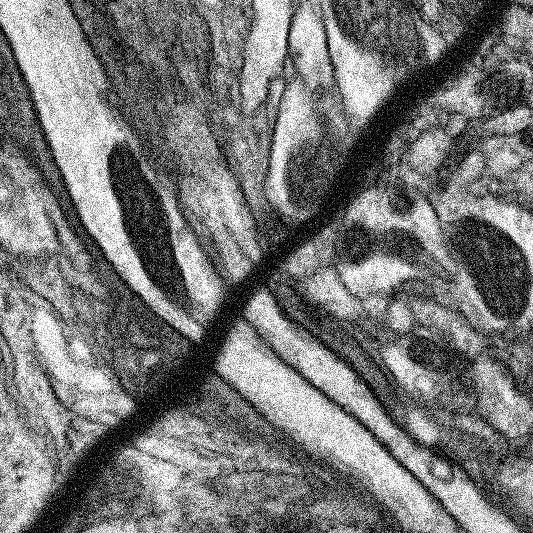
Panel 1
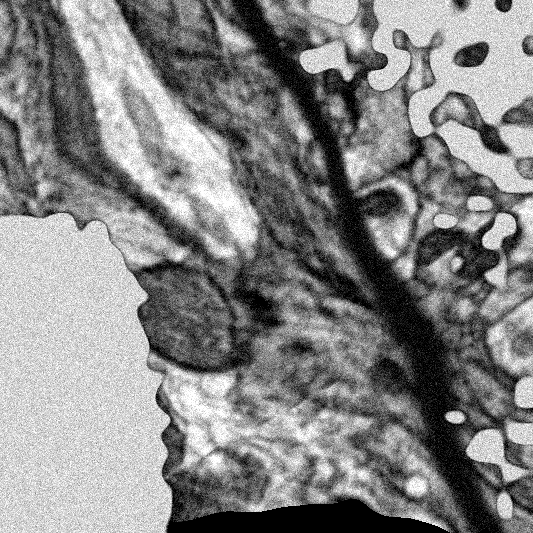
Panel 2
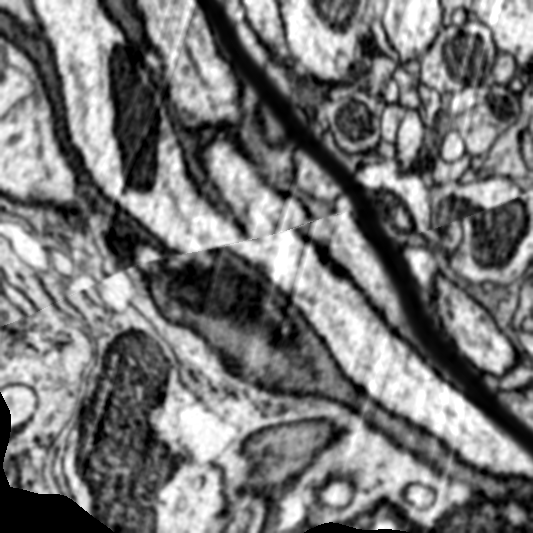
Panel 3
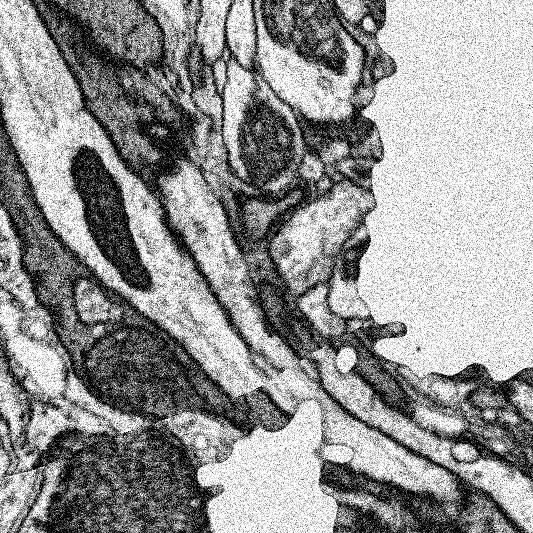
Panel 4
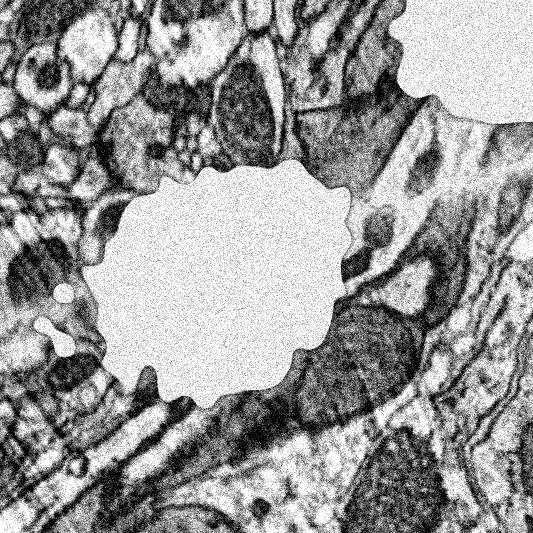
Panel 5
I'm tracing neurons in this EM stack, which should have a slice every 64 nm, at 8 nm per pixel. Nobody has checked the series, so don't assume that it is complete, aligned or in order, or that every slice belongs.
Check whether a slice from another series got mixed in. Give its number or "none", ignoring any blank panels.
none

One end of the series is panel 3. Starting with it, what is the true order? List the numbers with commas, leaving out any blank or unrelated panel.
3, 1, 4, 5, 2

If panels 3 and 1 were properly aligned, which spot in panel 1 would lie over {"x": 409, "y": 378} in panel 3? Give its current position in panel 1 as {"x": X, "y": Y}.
{"x": 354, "y": 450}

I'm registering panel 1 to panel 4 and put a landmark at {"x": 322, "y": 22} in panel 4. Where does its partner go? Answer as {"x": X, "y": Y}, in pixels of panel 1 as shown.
{"x": 401, "y": 13}

